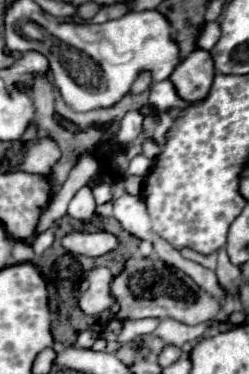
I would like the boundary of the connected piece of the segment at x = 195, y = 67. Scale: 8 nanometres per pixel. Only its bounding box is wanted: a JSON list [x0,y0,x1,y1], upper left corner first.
[169,47,215,103]

